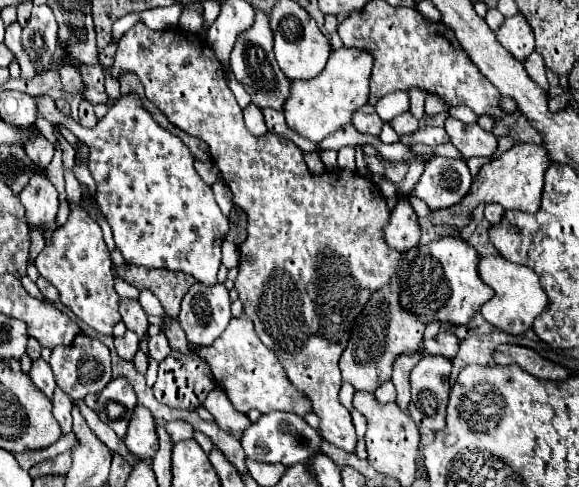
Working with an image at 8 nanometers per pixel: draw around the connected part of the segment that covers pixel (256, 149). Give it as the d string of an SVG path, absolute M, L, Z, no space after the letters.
M138 22L118 42L112 74L120 76L122 70L140 76L146 98L154 102L174 126L208 144L222 180L234 194L234 204L248 216L248 238L240 246L238 278L234 280L244 304L244 314L254 322L262 344L278 356L290 382L312 400L314 412L322 418L320 436L346 452L354 452L358 440L354 424L350 412L338 400L342 384L338 360L366 300L370 300L374 290L392 282L402 258L402 254L390 250L382 240L382 226L388 222L390 214L382 192L378 186L350 170L334 170L318 176L310 174L302 158L304 152L288 138L276 134L252 136L242 122L242 108L224 80L222 66L212 48L192 32L154 32Z

